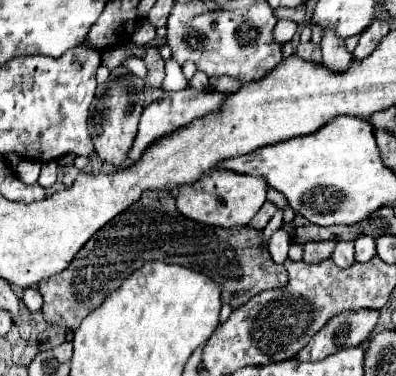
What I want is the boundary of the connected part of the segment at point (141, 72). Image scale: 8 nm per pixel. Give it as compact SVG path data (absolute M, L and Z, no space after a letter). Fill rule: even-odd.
M130 57L130 59L126 59L124 67L130 69L130 71L132 71L136 77L140 77L140 79L146 77L146 65L144 65L144 61L138 59L138 57Z

